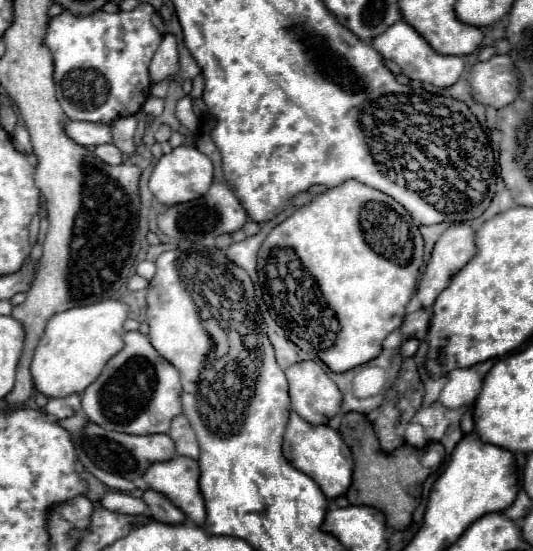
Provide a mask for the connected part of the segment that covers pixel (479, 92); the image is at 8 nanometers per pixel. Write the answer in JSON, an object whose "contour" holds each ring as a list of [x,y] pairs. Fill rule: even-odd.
{"contour":[[[493,55],[485,63],[475,63],[463,79],[473,89],[475,103],[501,109],[517,97],[517,71],[509,55]]]}

